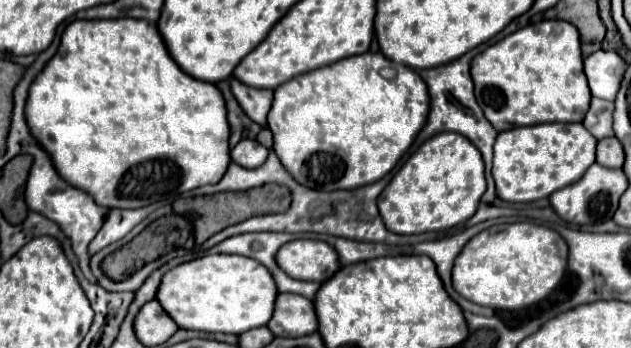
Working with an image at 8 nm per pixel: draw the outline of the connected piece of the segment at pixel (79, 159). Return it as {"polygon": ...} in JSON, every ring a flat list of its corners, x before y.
{"polygon":[[123,17,123,19,91,19,91,21,73,21,67,25,59,51,55,57,49,61,49,65,39,73,39,77,33,81,29,89,29,99,27,99,27,123,31,127,31,133,39,141,39,145,51,155,55,169,59,175,71,183,73,187,83,189,89,193,99,205,109,207,109,209,135,209,135,207,145,207,149,203,157,203,169,197,177,197,181,193,187,193,191,189,209,185,209,183,219,183,223,173,227,171,227,165,231,163,231,149,229,149,229,121,227,121,227,105,223,99,221,89,215,83,205,83,199,81,185,71,171,59,165,41,157,29,155,23,151,21,139,21,133,17]]}

